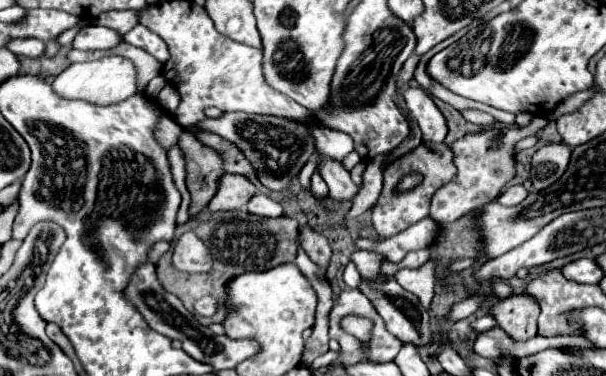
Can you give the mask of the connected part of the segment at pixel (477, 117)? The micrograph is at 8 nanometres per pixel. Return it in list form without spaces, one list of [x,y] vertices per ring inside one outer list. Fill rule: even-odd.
[[[465,109],[465,111],[461,111],[461,113],[463,113],[463,117],[465,117],[467,121],[477,123],[477,125],[491,125],[491,123],[495,123],[495,119],[493,119],[491,115],[487,115],[487,113],[483,113],[483,111],[477,111],[477,109]]]

